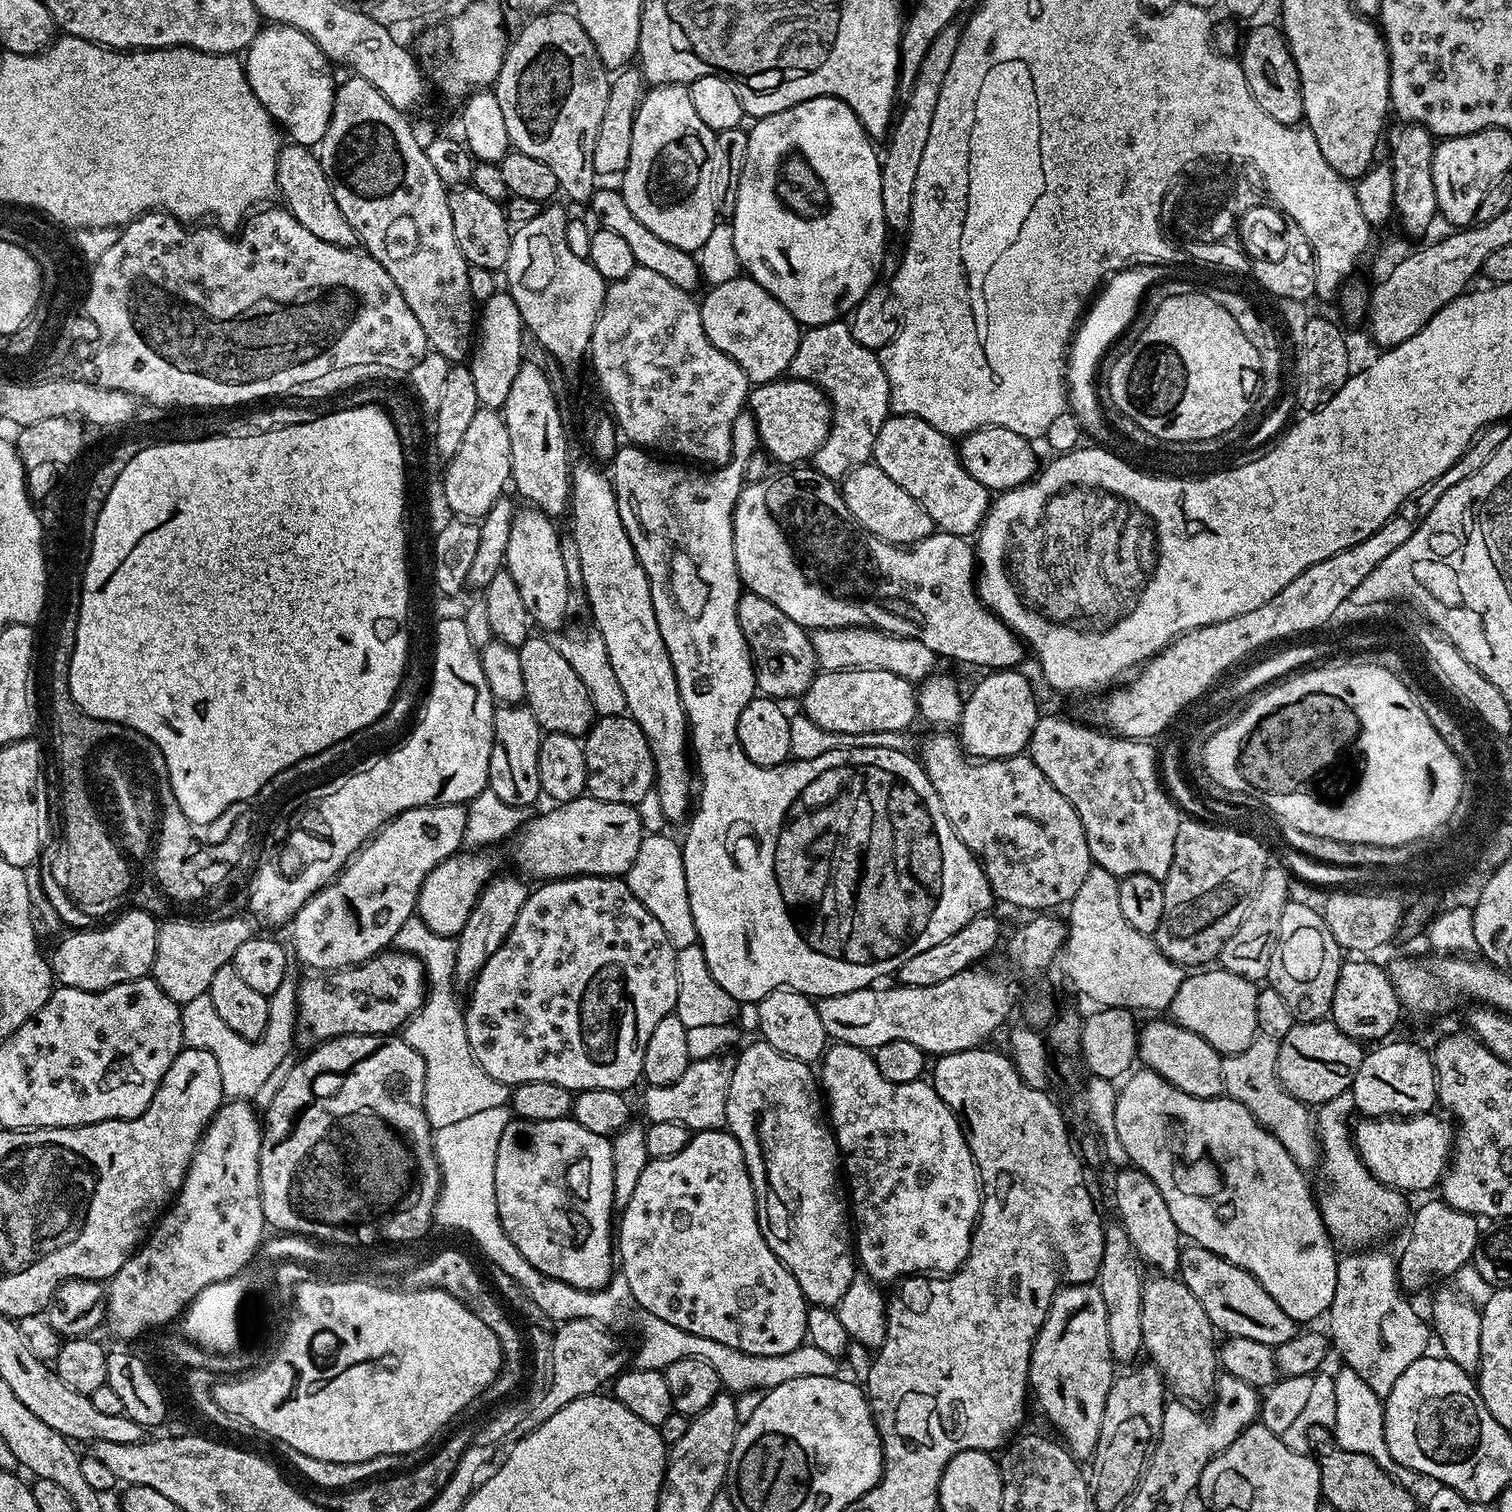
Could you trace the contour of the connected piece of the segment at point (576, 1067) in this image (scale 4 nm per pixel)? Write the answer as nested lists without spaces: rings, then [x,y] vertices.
[[[568,876],[564,880],[549,880],[533,887],[526,898],[526,906],[518,914],[518,922],[510,930],[510,934],[494,950],[486,966],[476,975],[475,984],[471,985],[472,997],[467,997],[464,1008],[466,1022],[466,1038],[470,1042],[470,1050],[474,1058],[490,1074],[490,1078],[498,1078],[498,1082],[509,1086],[526,1082],[554,1082],[557,1086],[566,1086],[574,1094],[585,1092],[591,1088],[624,1092],[642,1076],[642,1062],[646,1054],[646,1042],[650,1042],[650,1034],[654,1034],[654,1026],[662,1022],[662,1018],[673,1015],[676,1010],[679,992],[679,972],[676,969],[677,949],[670,946],[670,938],[662,930],[662,925],[654,919],[654,914],[634,898],[623,879],[614,876]]]

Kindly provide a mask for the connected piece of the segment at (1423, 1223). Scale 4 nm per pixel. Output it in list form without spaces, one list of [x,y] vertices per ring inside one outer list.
[[[1435,1198],[1436,1200],[1428,1200],[1420,1209],[1413,1211],[1410,1216],[1410,1224],[1412,1220],[1412,1237],[1404,1244],[1404,1253],[1401,1256],[1398,1256],[1398,1275],[1400,1277],[1400,1287],[1405,1293],[1413,1294],[1412,1292],[1420,1292],[1428,1283],[1431,1282],[1435,1276],[1448,1276],[1448,1278],[1455,1277],[1457,1270],[1462,1267],[1466,1267],[1470,1264],[1474,1250],[1478,1246],[1480,1241],[1480,1233],[1482,1231],[1482,1224],[1477,1217],[1470,1215],[1469,1212],[1463,1212],[1462,1210],[1454,1210],[1454,1206],[1450,1206],[1443,1198]]]

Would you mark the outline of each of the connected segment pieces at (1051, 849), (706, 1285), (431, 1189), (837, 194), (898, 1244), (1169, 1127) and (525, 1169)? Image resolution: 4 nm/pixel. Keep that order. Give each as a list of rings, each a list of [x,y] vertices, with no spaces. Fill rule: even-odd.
[[[944,730],[933,732],[936,732],[933,736],[925,738],[920,752],[918,748],[918,759],[938,794],[938,802],[942,802],[942,810],[950,826],[984,865],[993,897],[999,903],[1001,900],[1016,908],[1032,908],[1028,910],[1056,910],[1059,904],[1067,905],[1074,894],[1078,894],[1078,886],[1082,886],[1086,874],[1094,867],[1082,822],[1074,806],[1070,806],[1070,802],[1066,802],[1066,798],[1062,798],[1062,794],[1050,786],[1050,778],[1046,778],[1046,774],[1034,766],[1031,756],[1021,754],[1001,760],[970,762],[955,735]]]
[[[727,1130],[697,1132],[689,1139],[688,1145],[678,1154],[661,1160],[649,1159],[646,1170],[638,1177],[638,1186],[634,1186],[634,1194],[630,1202],[618,1216],[618,1268],[630,1286],[633,1301],[645,1312],[654,1314],[654,1318],[662,1318],[662,1322],[670,1322],[670,1326],[678,1326],[678,1330],[686,1330],[690,1334],[698,1334],[698,1338],[710,1338],[714,1342],[722,1342],[722,1346],[730,1346],[739,1352],[755,1356],[777,1356],[790,1354],[802,1343],[808,1334],[809,1303],[804,1299],[802,1290],[790,1274],[790,1270],[766,1246],[766,1238],[760,1229],[756,1213],[756,1195],[750,1182],[750,1174],[746,1170],[746,1158],[742,1154],[742,1146]]]
[[[389,1034],[389,1035],[386,1035],[386,1036],[339,1036],[339,1037],[338,1037],[338,1038],[334,1038],[334,1039],[333,1039],[333,1040],[325,1040],[325,1041],[324,1041],[324,1043],[323,1043],[323,1044],[318,1044],[318,1045],[316,1045],[316,1047],[315,1047],[315,1048],[313,1048],[313,1049],[311,1049],[311,1051],[309,1051],[309,1052],[308,1052],[308,1053],[307,1053],[307,1054],[304,1054],[304,1057],[302,1057],[302,1058],[301,1058],[301,1060],[300,1060],[300,1061],[298,1061],[298,1062],[297,1062],[297,1064],[296,1064],[296,1065],[294,1065],[294,1066],[293,1066],[293,1068],[292,1068],[292,1069],[290,1069],[290,1070],[289,1070],[289,1072],[288,1072],[288,1073],[286,1073],[286,1072],[287,1072],[287,1071],[285,1071],[285,1072],[284,1072],[284,1073],[283,1073],[283,1076],[284,1076],[284,1075],[285,1075],[285,1076],[284,1076],[284,1081],[282,1081],[282,1082],[281,1082],[281,1084],[280,1084],[280,1085],[278,1085],[278,1086],[277,1086],[277,1088],[276,1088],[276,1093],[274,1093],[274,1094],[273,1094],[273,1096],[272,1096],[272,1101],[270,1101],[270,1102],[269,1102],[269,1104],[268,1104],[268,1113],[266,1113],[266,1114],[265,1114],[265,1113],[263,1113],[263,1116],[262,1116],[262,1135],[261,1135],[261,1137],[260,1137],[260,1197],[261,1197],[261,1198],[262,1198],[262,1210],[263,1210],[263,1211],[264,1211],[264,1222],[265,1222],[265,1225],[267,1225],[267,1227],[268,1227],[268,1228],[269,1228],[269,1229],[272,1229],[272,1228],[277,1228],[277,1230],[275,1230],[275,1231],[276,1231],[276,1232],[277,1232],[277,1233],[280,1233],[280,1234],[287,1234],[287,1235],[290,1235],[290,1236],[298,1236],[298,1237],[307,1237],[307,1238],[308,1238],[308,1239],[309,1239],[309,1240],[311,1240],[311,1241],[315,1241],[315,1242],[323,1242],[323,1243],[324,1243],[324,1244],[325,1244],[325,1245],[333,1245],[333,1246],[361,1246],[361,1245],[360,1245],[360,1244],[376,1244],[376,1243],[378,1243],[378,1242],[379,1242],[379,1240],[389,1240],[389,1242],[390,1242],[390,1243],[392,1243],[392,1244],[389,1244],[389,1245],[392,1245],[392,1246],[404,1246],[404,1245],[407,1245],[407,1244],[404,1244],[404,1243],[406,1243],[406,1242],[407,1242],[407,1240],[420,1240],[420,1239],[422,1239],[422,1238],[423,1238],[423,1236],[424,1236],[424,1235],[426,1235],[426,1234],[427,1234],[427,1232],[428,1232],[428,1227],[430,1227],[430,1226],[431,1226],[431,1227],[433,1227],[433,1224],[434,1224],[434,1213],[435,1213],[435,1211],[436,1211],[436,1200],[437,1200],[437,1198],[439,1198],[439,1196],[440,1196],[440,1181],[441,1181],[441,1179],[442,1179],[442,1177],[441,1177],[441,1175],[440,1175],[440,1167],[439,1167],[439,1166],[438,1166],[438,1162],[437,1162],[437,1161],[436,1161],[436,1145],[435,1145],[435,1143],[434,1143],[434,1129],[433,1129],[433,1126],[432,1126],[432,1123],[431,1123],[431,1122],[430,1122],[430,1121],[428,1121],[428,1119],[427,1119],[427,1118],[426,1118],[426,1110],[425,1110],[425,1109],[424,1109],[424,1083],[425,1083],[425,1082],[426,1082],[426,1066],[425,1066],[425,1065],[424,1065],[424,1059],[423,1059],[423,1058],[422,1058],[422,1054],[418,1054],[418,1050],[414,1050],[414,1046],[410,1046],[410,1045],[409,1045],[409,1044],[408,1044],[408,1043],[406,1043],[406,1041],[405,1041],[405,1040],[404,1040],[404,1038],[403,1038],[403,1035],[400,1035],[400,1034]]]
[[[833,96],[822,98],[810,98],[798,106],[790,106],[778,114],[759,117],[756,124],[748,132],[748,149],[746,150],[746,162],[742,170],[742,178],[738,182],[738,194],[736,195],[736,209],[730,218],[734,232],[734,250],[740,260],[740,267],[752,279],[757,280],[762,287],[772,295],[781,306],[794,317],[801,325],[829,324],[831,320],[847,317],[854,308],[864,299],[867,292],[877,283],[881,275],[880,267],[883,262],[883,254],[886,249],[884,239],[890,236],[888,223],[882,214],[882,174],[880,166],[881,157],[878,148],[874,145],[873,137],[865,132],[862,122],[842,102]]]
[[[829,1043],[824,1050],[822,1063],[818,1068],[818,1080],[826,1097],[826,1112],[834,1129],[836,1144],[840,1147],[842,1172],[850,1189],[850,1220],[854,1225],[854,1256],[862,1269],[863,1275],[877,1285],[891,1285],[906,1276],[917,1274],[955,1274],[968,1257],[972,1232],[976,1228],[976,1219],[980,1217],[980,1173],[976,1170],[976,1160],[972,1157],[970,1146],[964,1137],[964,1129],[960,1117],[950,1110],[942,1098],[933,1090],[927,1079],[921,1078],[914,1082],[895,1084],[890,1078],[882,1078],[882,1070],[878,1070],[876,1057],[867,1048],[859,1048],[853,1044]]]
[[[1144,1066],[1139,1070],[1141,1072],[1133,1071],[1119,1085],[1114,1106],[1114,1126],[1118,1129],[1118,1139],[1121,1140],[1122,1146],[1126,1146],[1129,1161],[1135,1167],[1141,1168],[1152,1179],[1154,1186],[1158,1186],[1162,1198],[1166,1198],[1166,1206],[1170,1209],[1170,1214],[1174,1218],[1174,1226],[1178,1226],[1181,1237],[1226,1258],[1226,1262],[1249,1272],[1260,1283],[1262,1290],[1266,1290],[1266,1294],[1270,1294],[1270,1298],[1274,1298],[1274,1302],[1278,1302],[1278,1306],[1282,1306],[1282,1310],[1286,1310],[1286,1314],[1290,1314],[1292,1320],[1303,1322],[1303,1320],[1316,1320],[1319,1316],[1321,1319],[1327,1313],[1330,1302],[1334,1298],[1338,1255],[1336,1256],[1337,1249],[1334,1247],[1334,1241],[1328,1235],[1324,1220],[1320,1217],[1314,1188],[1312,1192],[1307,1178],[1304,1177],[1307,1176],[1305,1169],[1297,1166],[1294,1158],[1290,1158],[1286,1146],[1282,1146],[1282,1142],[1278,1142],[1278,1138],[1274,1138],[1274,1134],[1267,1132],[1256,1121],[1254,1114],[1250,1114],[1250,1110],[1246,1110],[1246,1106],[1242,1106],[1242,1102],[1232,1099],[1227,1094],[1221,1094],[1214,1098],[1191,1096],[1178,1090],[1178,1086],[1166,1082],[1166,1078],[1162,1078],[1151,1068]]]
[[[571,1118],[554,1122],[513,1119],[498,1142],[494,1190],[502,1230],[530,1266],[575,1288],[608,1285],[614,1275],[614,1166],[609,1137],[594,1134]]]

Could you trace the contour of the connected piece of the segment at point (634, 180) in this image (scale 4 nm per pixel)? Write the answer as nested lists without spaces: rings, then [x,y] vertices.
[[[661,84],[649,87],[643,93],[643,99],[633,118],[633,142],[620,191],[624,193],[626,206],[630,206],[630,214],[634,214],[634,218],[638,218],[642,226],[647,226],[652,233],[658,234],[662,242],[670,242],[670,246],[678,246],[678,250],[699,253],[718,223],[706,175],[706,165],[715,144],[716,133],[710,130],[710,126],[706,126],[706,122],[702,122],[702,118],[698,118],[685,85]]]

